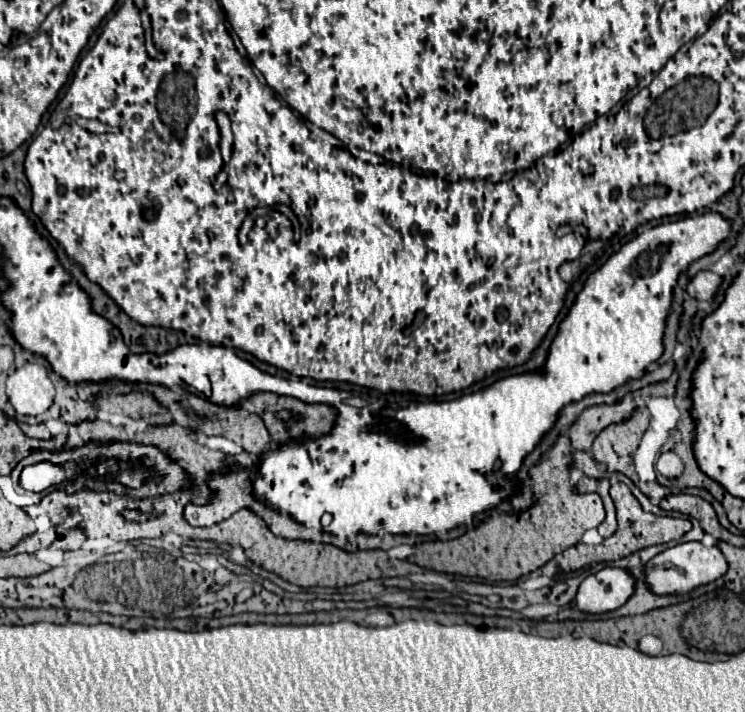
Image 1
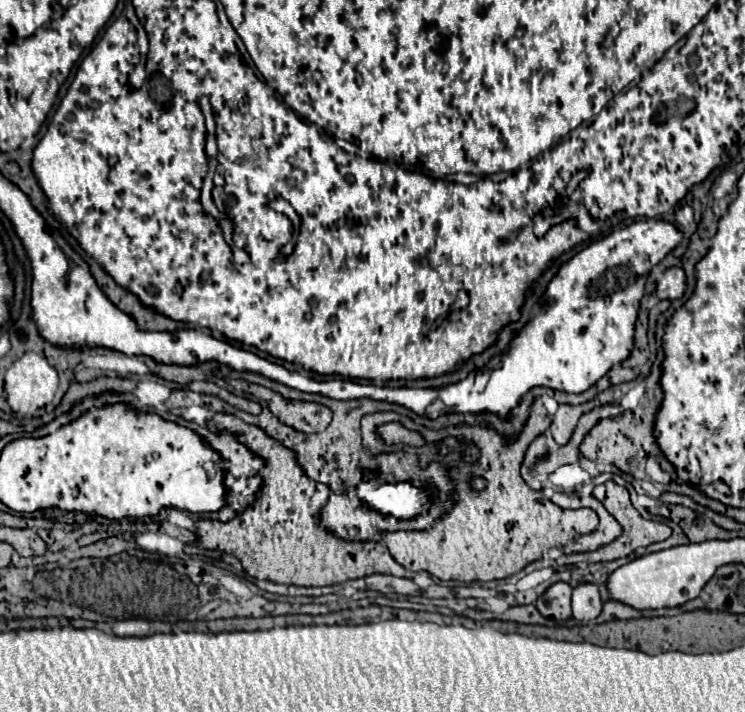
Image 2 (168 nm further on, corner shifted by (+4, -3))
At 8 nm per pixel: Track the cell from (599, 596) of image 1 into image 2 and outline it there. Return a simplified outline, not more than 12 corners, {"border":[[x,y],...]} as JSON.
{"border":[[600,587],[572,589],[572,617],[592,621],[602,613]]}

